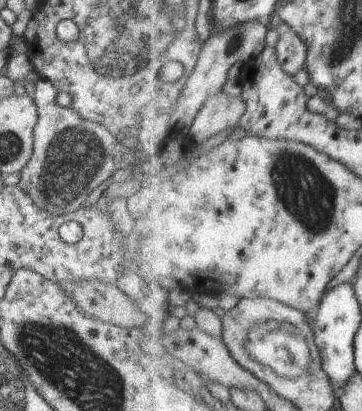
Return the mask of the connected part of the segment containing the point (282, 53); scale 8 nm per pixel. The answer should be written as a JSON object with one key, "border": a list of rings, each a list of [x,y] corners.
{"border":[[[291,28],[279,35],[276,48],[284,71],[291,76],[296,75],[302,67],[307,65],[308,46],[304,43],[303,38]]]}

